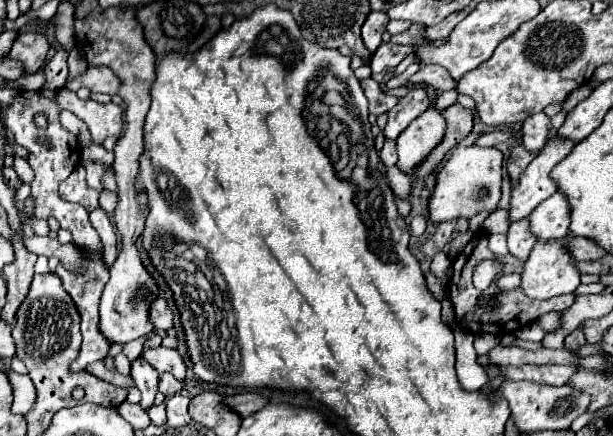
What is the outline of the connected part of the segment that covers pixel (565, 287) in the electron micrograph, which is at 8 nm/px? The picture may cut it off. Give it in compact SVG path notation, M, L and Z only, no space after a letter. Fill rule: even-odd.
M567 233L561 239L553 239L551 243L539 241L533 247L533 251L525 263L525 271L521 275L521 287L531 299L551 299L551 297L557 297L563 293L573 293L581 285L581 273L577 269L575 257L569 253L569 247L567 247L571 239L573 239L573 235Z

